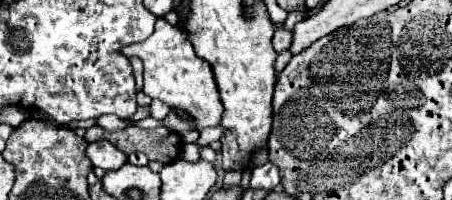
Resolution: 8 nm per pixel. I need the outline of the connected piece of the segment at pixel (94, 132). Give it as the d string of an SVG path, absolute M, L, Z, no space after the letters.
M94 126L86 130L84 138L88 142L96 142L104 138L126 154L144 152L150 160L158 160L162 164L176 162L180 158L180 148L182 148L180 136L168 128L144 130L138 126L126 126L124 130L108 132L108 130L102 130L100 126Z

